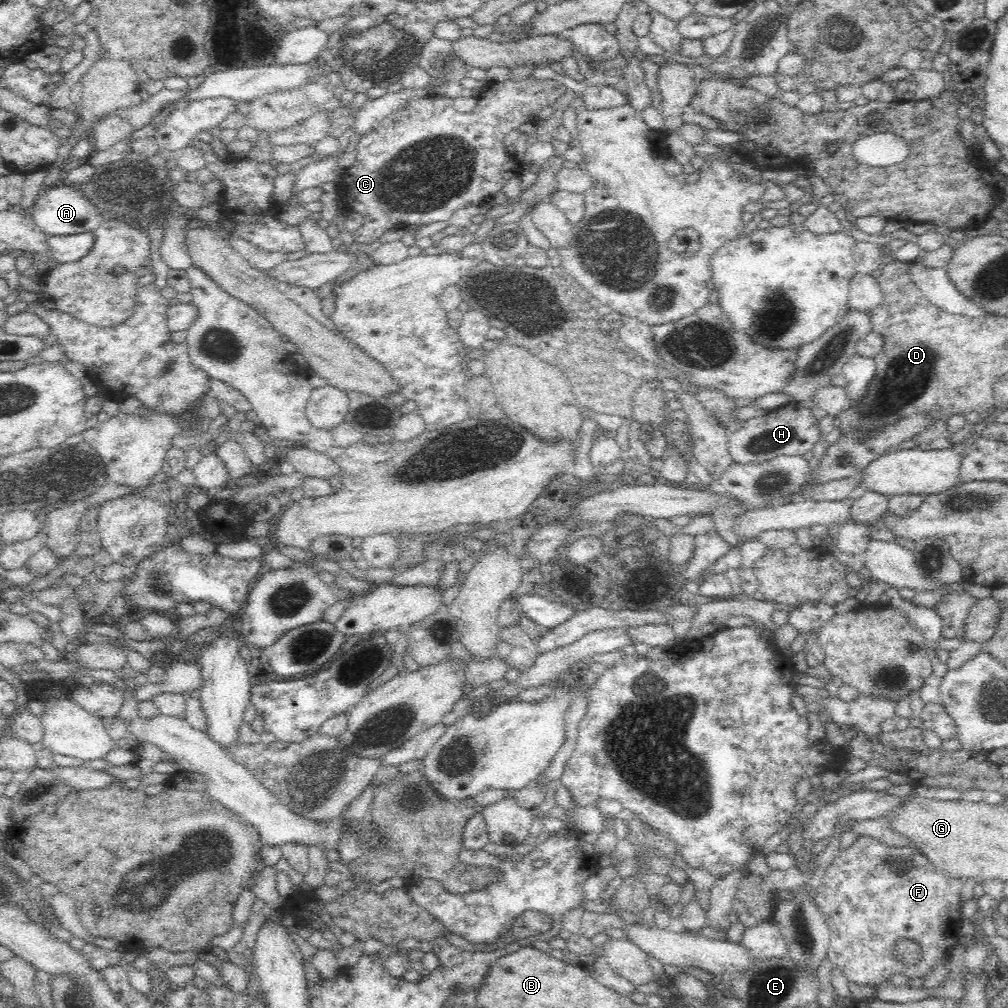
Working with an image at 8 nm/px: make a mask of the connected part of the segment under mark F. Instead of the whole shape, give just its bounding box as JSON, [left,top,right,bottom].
[814,836,967,988]

